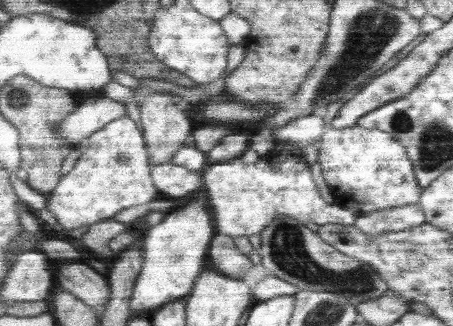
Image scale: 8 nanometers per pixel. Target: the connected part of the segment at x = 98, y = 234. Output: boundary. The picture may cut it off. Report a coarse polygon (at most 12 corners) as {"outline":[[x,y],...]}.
{"outline":[[119,217],[89,225],[81,242],[111,259],[110,242],[131,227]]}

